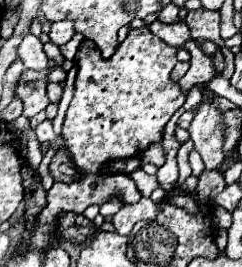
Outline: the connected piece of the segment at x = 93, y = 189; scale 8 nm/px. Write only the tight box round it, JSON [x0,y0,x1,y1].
[26,26,186,248]

